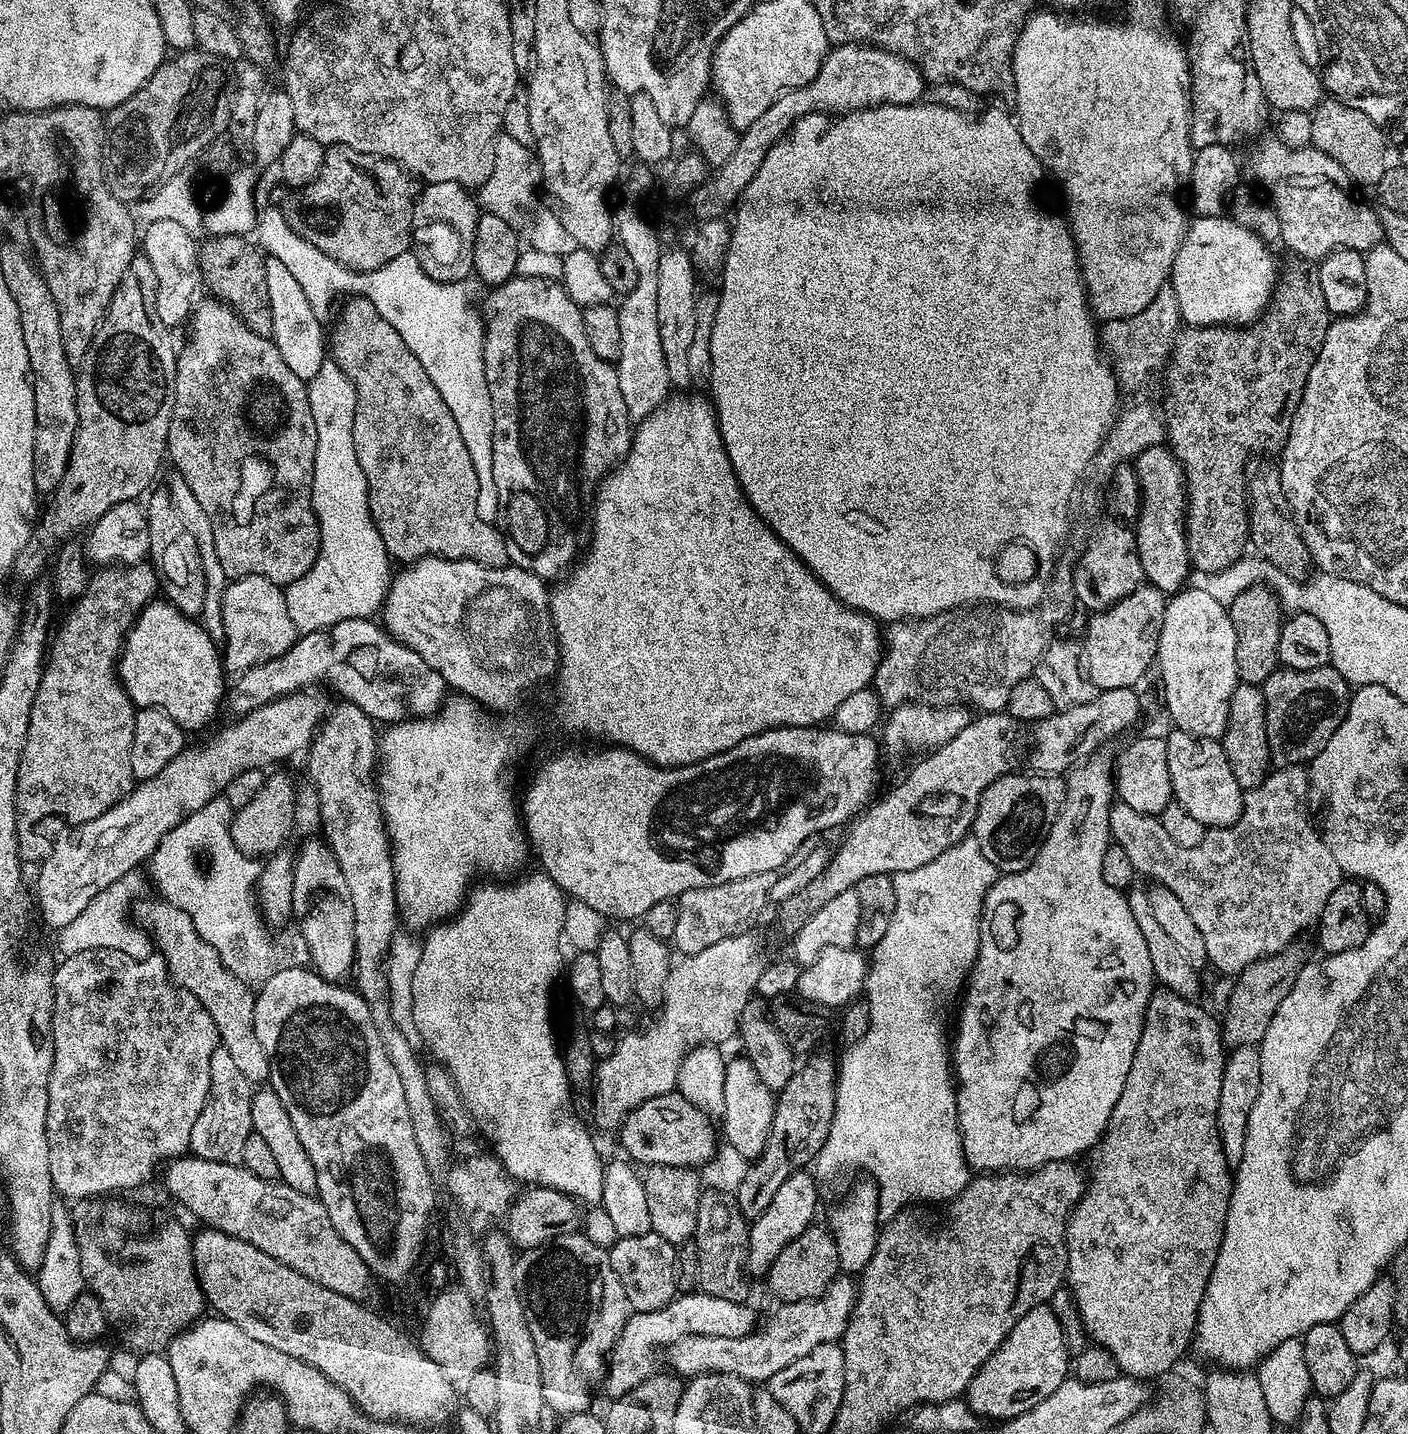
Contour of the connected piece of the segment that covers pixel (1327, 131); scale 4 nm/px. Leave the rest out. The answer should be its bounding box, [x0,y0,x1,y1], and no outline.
[1311,98,1390,186]

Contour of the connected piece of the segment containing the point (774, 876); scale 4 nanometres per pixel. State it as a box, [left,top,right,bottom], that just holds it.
[671,872,781,956]

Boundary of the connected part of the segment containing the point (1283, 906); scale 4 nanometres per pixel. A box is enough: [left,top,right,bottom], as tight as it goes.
[1110,764,1342,978]

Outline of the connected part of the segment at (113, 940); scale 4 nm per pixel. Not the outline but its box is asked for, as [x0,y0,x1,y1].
[59,874,149,958]

